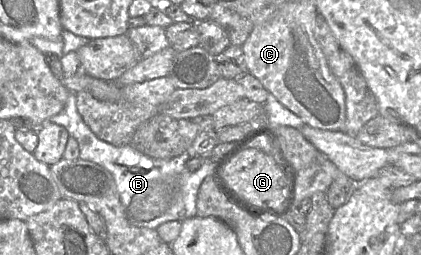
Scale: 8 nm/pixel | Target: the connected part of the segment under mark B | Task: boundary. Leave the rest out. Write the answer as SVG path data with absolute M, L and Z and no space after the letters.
M71 92L63 110L52 116L48 122L63 126L70 137L77 140L80 159L101 165L111 173L130 224L156 230L167 221L182 222L196 216L198 191L205 177L209 175L213 162L203 161L197 170L189 170L187 161L191 157L201 156L191 152L191 146L179 156L157 159L140 153L131 145L114 146L102 141L84 122L77 110L76 93Z

